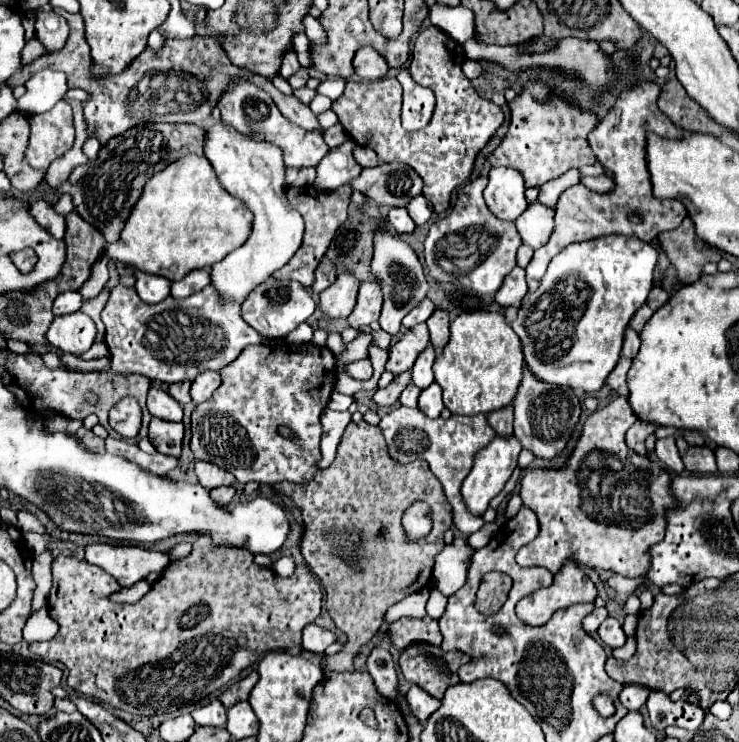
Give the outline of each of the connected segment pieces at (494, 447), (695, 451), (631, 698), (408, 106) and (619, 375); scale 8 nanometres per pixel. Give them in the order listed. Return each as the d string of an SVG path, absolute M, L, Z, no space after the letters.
M512 434L510 438L496 436L486 448L482 448L480 452L476 452L472 472L468 474L468 478L466 478L464 484L462 484L464 502L468 504L468 508L472 510L474 516L482 516L484 510L488 508L490 500L504 488L506 480L510 478L512 470L514 470L516 464L518 464L518 454L520 454L520 450L522 450L522 444L520 444L520 442L516 440L516 436Z
M678 438L676 444L678 444L678 450L680 450L680 456L684 460L686 470L690 470L690 472L700 470L702 474L716 472L716 456L714 456L712 448L708 448L708 446L690 446L690 444L686 444L684 438Z
M624 686L624 690L620 692L620 700L628 710L640 710L646 704L650 690L646 690L644 686Z
M404 68L396 76L404 88L404 104L402 104L402 126L406 130L420 130L424 128L434 112L434 92L416 84Z
M620 358L620 360L618 360L618 364L616 364L616 368L614 368L614 370L610 372L610 376L606 378L606 384L608 384L608 386L612 386L614 390L624 388L624 384L626 384L626 374L628 374L630 364L632 364L632 360L630 360L630 358Z

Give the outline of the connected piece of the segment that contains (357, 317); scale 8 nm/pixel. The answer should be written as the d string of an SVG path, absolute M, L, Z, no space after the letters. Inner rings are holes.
M364 282L358 292L358 302L354 306L354 312L348 316L352 328L368 326L374 320L378 320L382 306L382 292L378 282Z

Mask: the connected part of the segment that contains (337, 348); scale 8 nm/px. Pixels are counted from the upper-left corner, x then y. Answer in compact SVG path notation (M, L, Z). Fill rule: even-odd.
M330 332L330 334L328 334L328 340L326 340L326 348L328 348L334 356L340 356L340 354L344 352L346 344L342 342L342 338L340 338L338 332Z

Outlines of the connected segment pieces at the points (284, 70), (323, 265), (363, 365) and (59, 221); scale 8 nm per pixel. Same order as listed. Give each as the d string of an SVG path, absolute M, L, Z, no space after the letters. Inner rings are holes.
M288 52L288 54L284 54L284 60L282 60L282 68L280 68L280 74L284 76L284 78L290 78L294 72L298 72L300 70L300 62L298 62L298 58L296 58L296 52Z
M322 258L322 262L318 264L316 268L316 280L312 284L312 292L314 292L314 298L318 298L318 294L328 288L330 284L334 284L336 280L336 266L328 260L328 258Z
M364 358L364 360L352 362L352 364L346 368L346 372L348 372L352 378L356 378L356 380L370 380L370 376L372 376L372 364L370 364L368 358Z
M36 200L36 202L30 206L30 214L32 214L34 220L36 220L42 228L46 228L54 238L58 238L58 240L64 238L64 232L66 232L64 216L56 214L46 200Z

